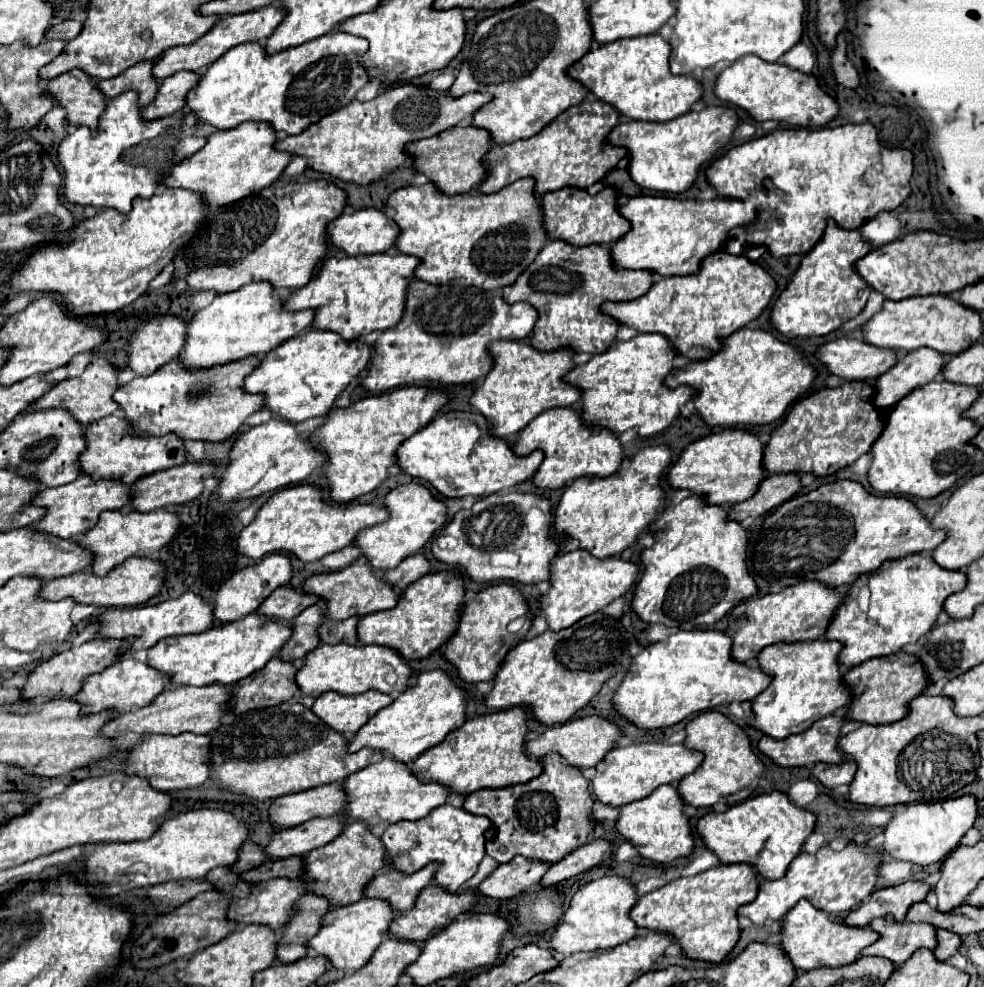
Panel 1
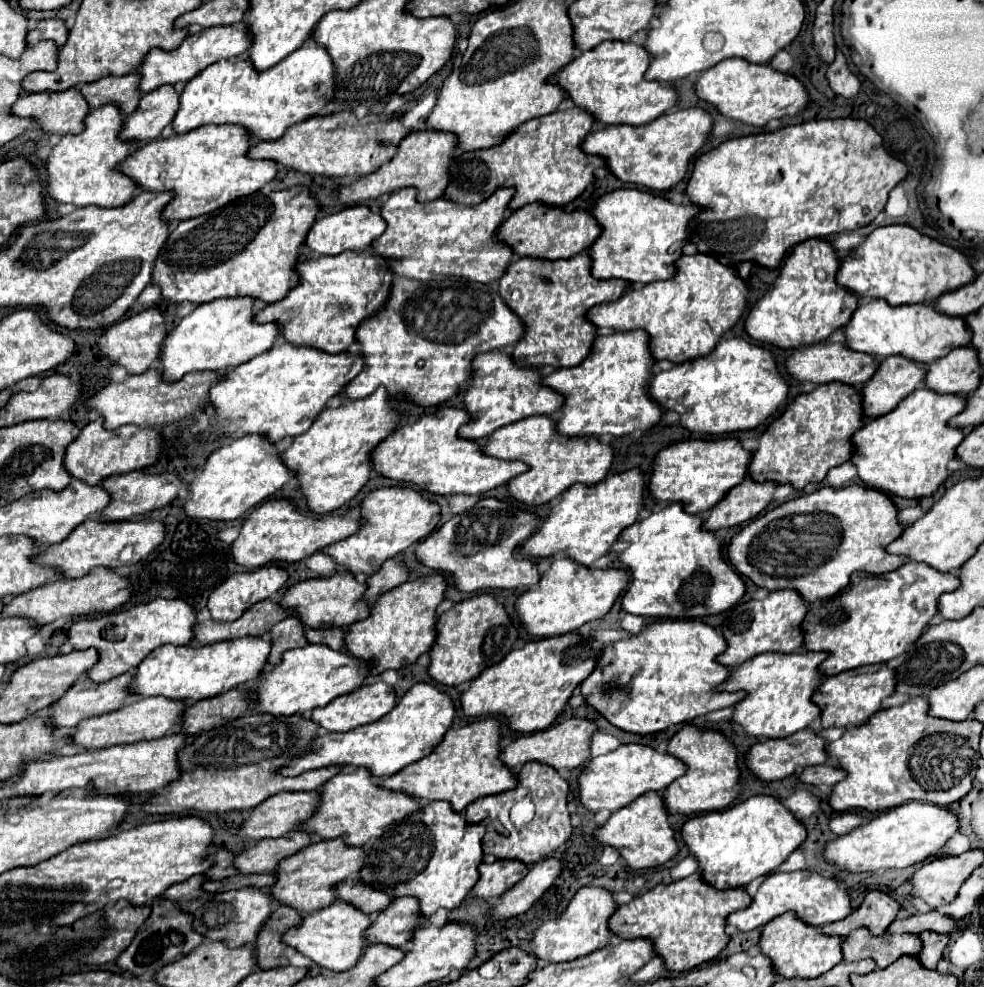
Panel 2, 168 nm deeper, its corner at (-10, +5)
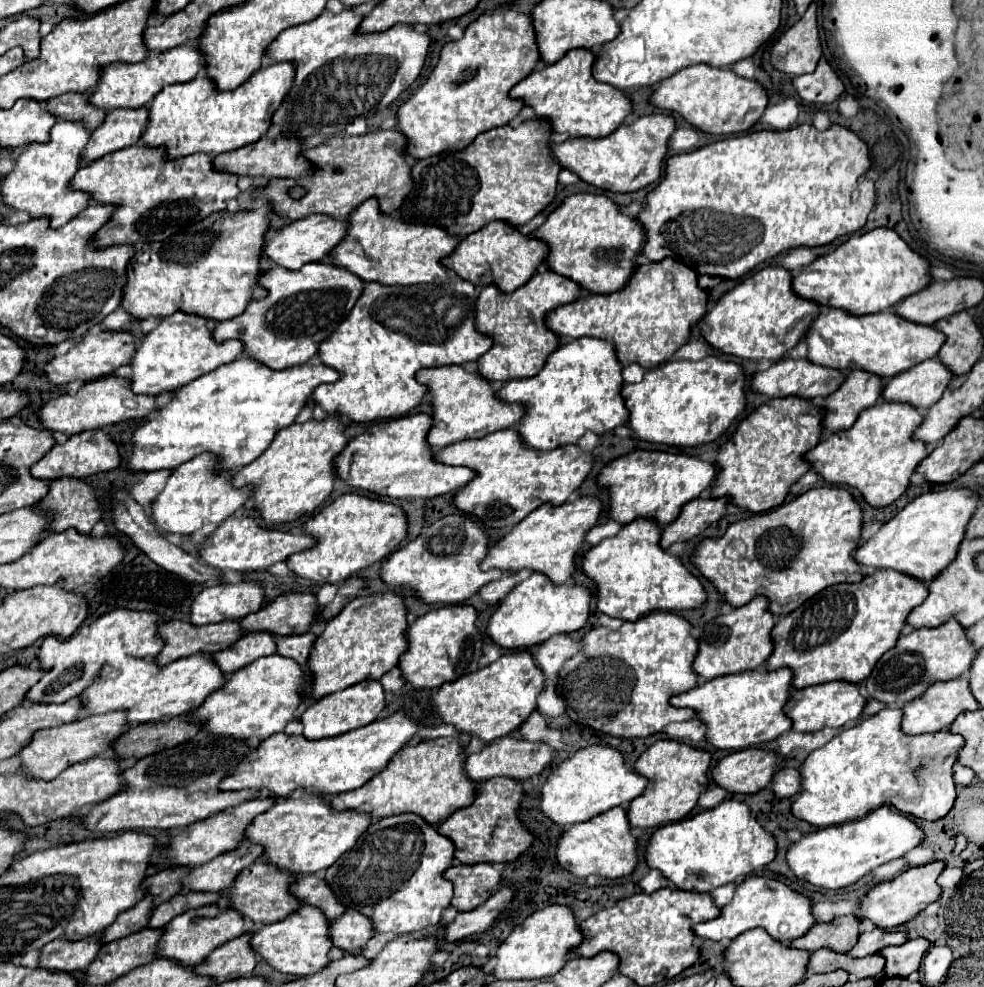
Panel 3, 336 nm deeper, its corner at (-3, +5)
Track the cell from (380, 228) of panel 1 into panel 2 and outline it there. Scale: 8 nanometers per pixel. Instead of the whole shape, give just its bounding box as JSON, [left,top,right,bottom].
[306,205,386,255]

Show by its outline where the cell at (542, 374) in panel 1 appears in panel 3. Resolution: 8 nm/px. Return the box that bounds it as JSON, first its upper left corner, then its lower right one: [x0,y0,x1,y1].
[417,367,521,452]

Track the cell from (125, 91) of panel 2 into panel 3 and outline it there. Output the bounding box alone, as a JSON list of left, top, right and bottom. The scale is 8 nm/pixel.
[45,93,105,133]

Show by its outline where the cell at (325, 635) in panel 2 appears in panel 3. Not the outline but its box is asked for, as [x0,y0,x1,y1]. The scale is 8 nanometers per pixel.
[277,633,315,665]

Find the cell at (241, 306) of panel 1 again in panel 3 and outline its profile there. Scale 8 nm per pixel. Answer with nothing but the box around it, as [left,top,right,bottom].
[129,313,243,395]

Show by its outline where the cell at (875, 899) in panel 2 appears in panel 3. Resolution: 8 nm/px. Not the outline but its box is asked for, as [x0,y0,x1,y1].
[787,915,859,951]

